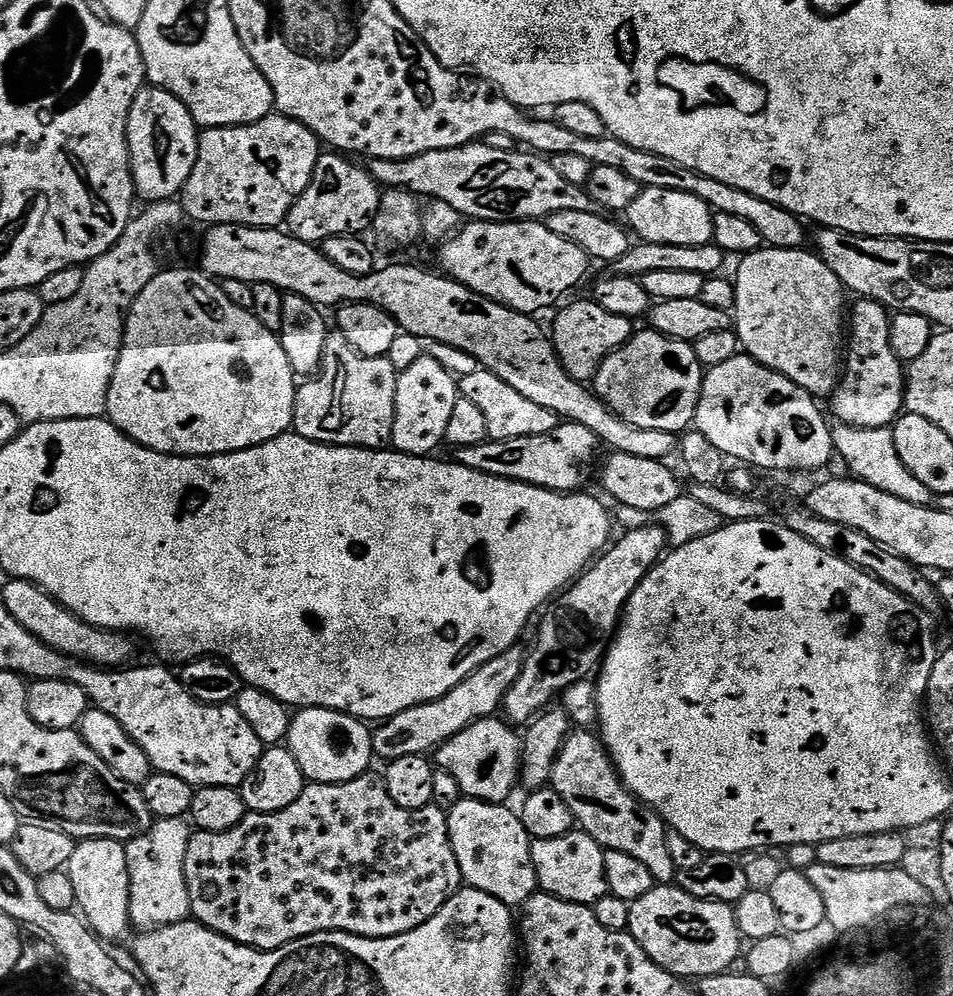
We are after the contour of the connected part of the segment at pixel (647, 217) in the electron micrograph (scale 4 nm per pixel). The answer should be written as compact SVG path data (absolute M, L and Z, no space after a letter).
M645 188L638 194L638 198L634 198L634 206L628 208L626 224L635 235L636 232L640 235L637 237L645 244L706 246L712 243L714 213L710 205L702 202L702 198L694 198L694 194Z

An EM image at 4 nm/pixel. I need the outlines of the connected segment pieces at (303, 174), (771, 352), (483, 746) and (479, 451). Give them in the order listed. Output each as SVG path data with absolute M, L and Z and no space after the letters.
M273 114L253 124L238 124L235 128L205 128L200 132L194 170L190 170L190 178L180 191L178 202L189 221L197 220L203 226L244 224L247 228L280 228L302 190L310 186L321 155L322 141L302 122L288 116Z
M765 246L739 259L736 276L734 275L734 330L739 334L741 347L752 359L794 382L802 391L808 393L809 396L813 398L821 398L820 396L828 398L835 392L842 377L842 351L844 348L844 334L842 338L842 332L844 330L845 333L846 330L846 308L844 312L844 296L846 297L846 289L838 276L826 266L824 260L821 260L819 255L811 251L809 252L810 253L804 248L770 248Z
M496 716L479 720L466 726L462 734L454 734L454 738L436 749L434 764L439 771L450 774L458 782L467 799L504 804L511 798L516 784L518 788L522 780L521 733L511 723Z
M561 422L550 434L530 438L488 440L478 446L457 448L454 460L457 464L470 470L478 470L487 476L517 480L551 492L580 492L596 464L596 451L601 451L601 448L600 440L593 432L586 430L586 426Z

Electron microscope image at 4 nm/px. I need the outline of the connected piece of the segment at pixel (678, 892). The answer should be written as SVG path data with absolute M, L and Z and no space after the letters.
M657 886L650 894L642 894L642 898L631 901L630 922L628 932L646 950L646 954L658 966L681 978L699 978L713 976L728 971L728 967L737 956L741 955L742 937L738 930L736 913L729 905L720 904L716 900L703 900L686 894L679 886Z

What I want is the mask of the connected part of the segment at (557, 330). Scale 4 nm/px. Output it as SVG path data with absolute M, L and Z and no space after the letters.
M592 298L576 300L573 304L567 304L565 303L555 313L557 316L552 328L550 324L552 347L556 349L566 374L570 374L570 378L577 380L580 384L588 384L595 381L598 370L606 362L608 355L614 350L618 350L632 337L634 324L625 316L610 314L610 310L602 310L602 306Z

